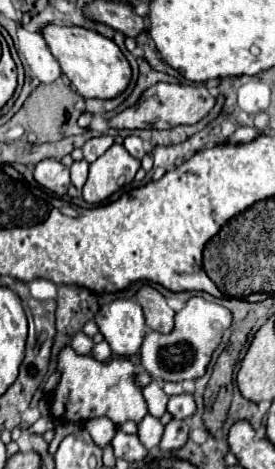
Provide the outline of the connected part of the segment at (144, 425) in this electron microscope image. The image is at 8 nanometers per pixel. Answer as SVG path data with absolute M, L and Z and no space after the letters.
M145 415L143 421L139 423L139 431L137 431L137 437L141 439L141 443L147 449L153 449L153 447L159 445L161 435L163 435L163 425L159 423L159 419L155 419L151 415Z

